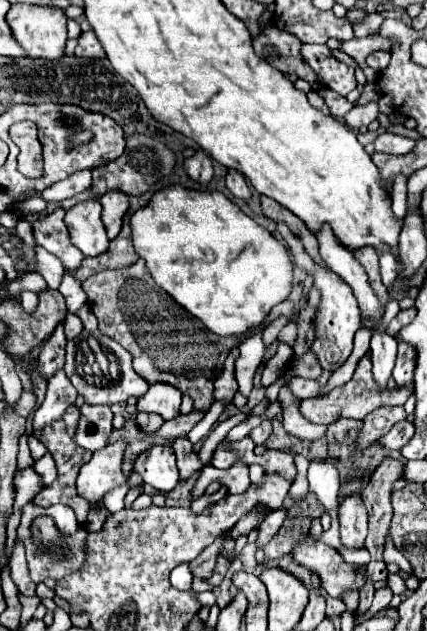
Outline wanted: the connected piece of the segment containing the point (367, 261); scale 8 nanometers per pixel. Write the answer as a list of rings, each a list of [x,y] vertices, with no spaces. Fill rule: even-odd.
[[[363,247],[363,249],[351,249],[351,253],[355,255],[355,259],[363,265],[367,277],[369,277],[369,285],[373,287],[373,291],[377,293],[379,301],[383,301],[383,305],[389,301],[387,289],[381,283],[381,275],[379,275],[379,255],[373,247]]]

